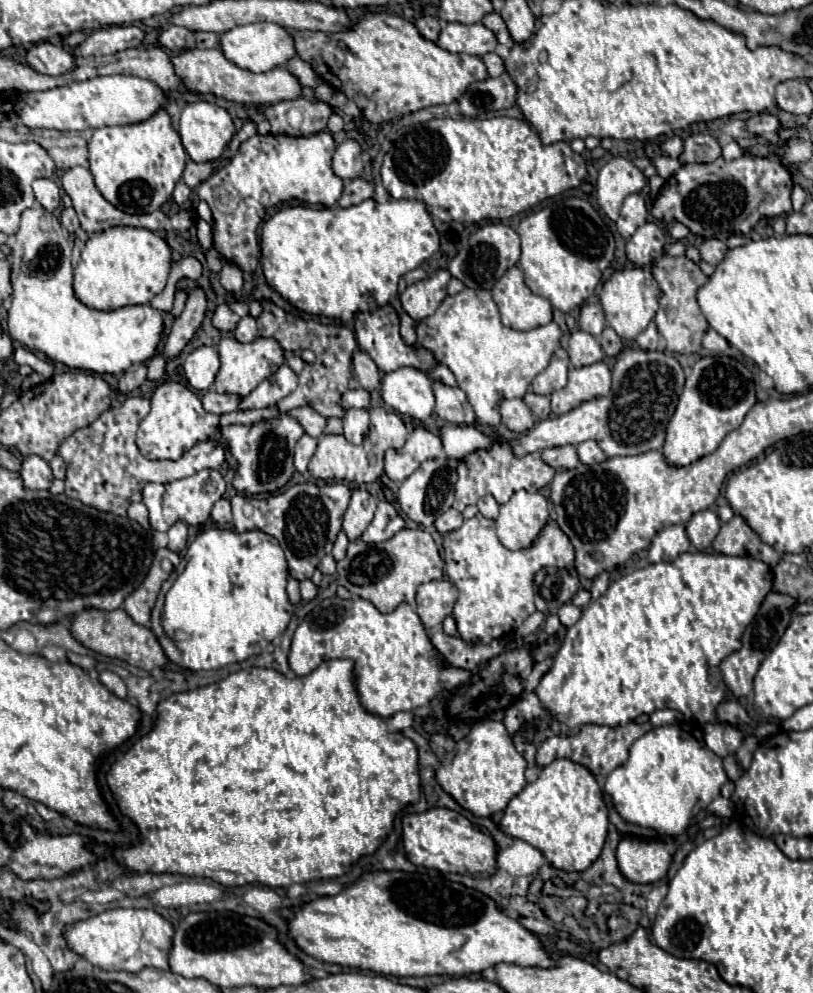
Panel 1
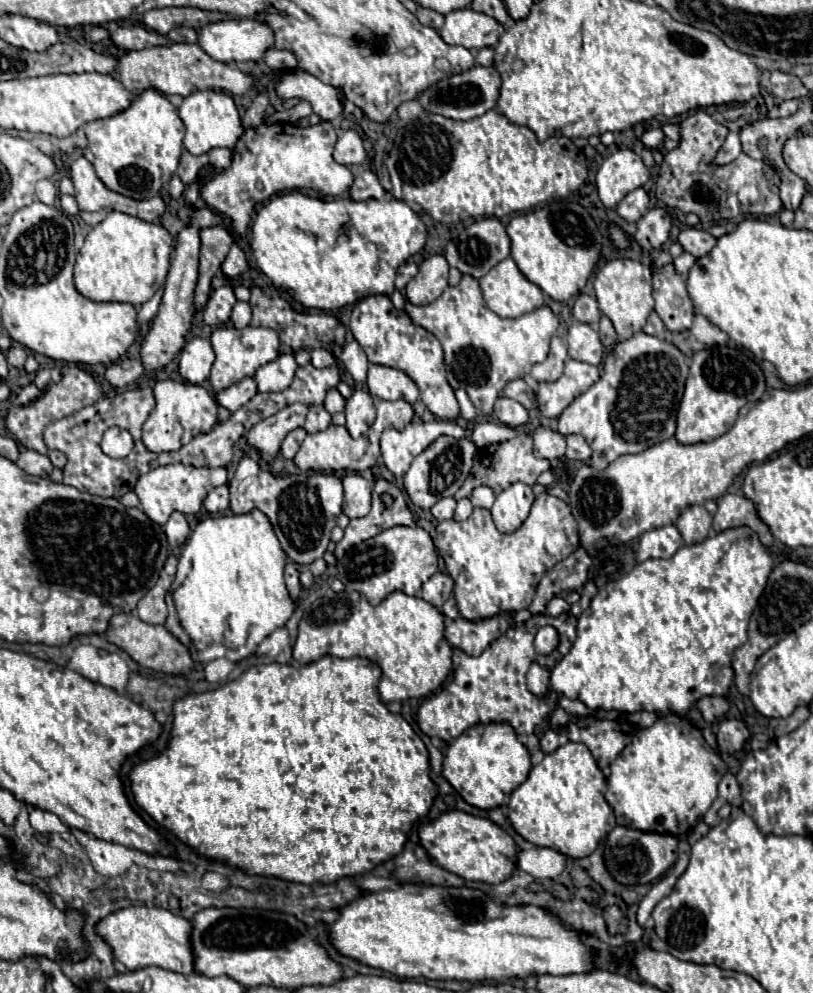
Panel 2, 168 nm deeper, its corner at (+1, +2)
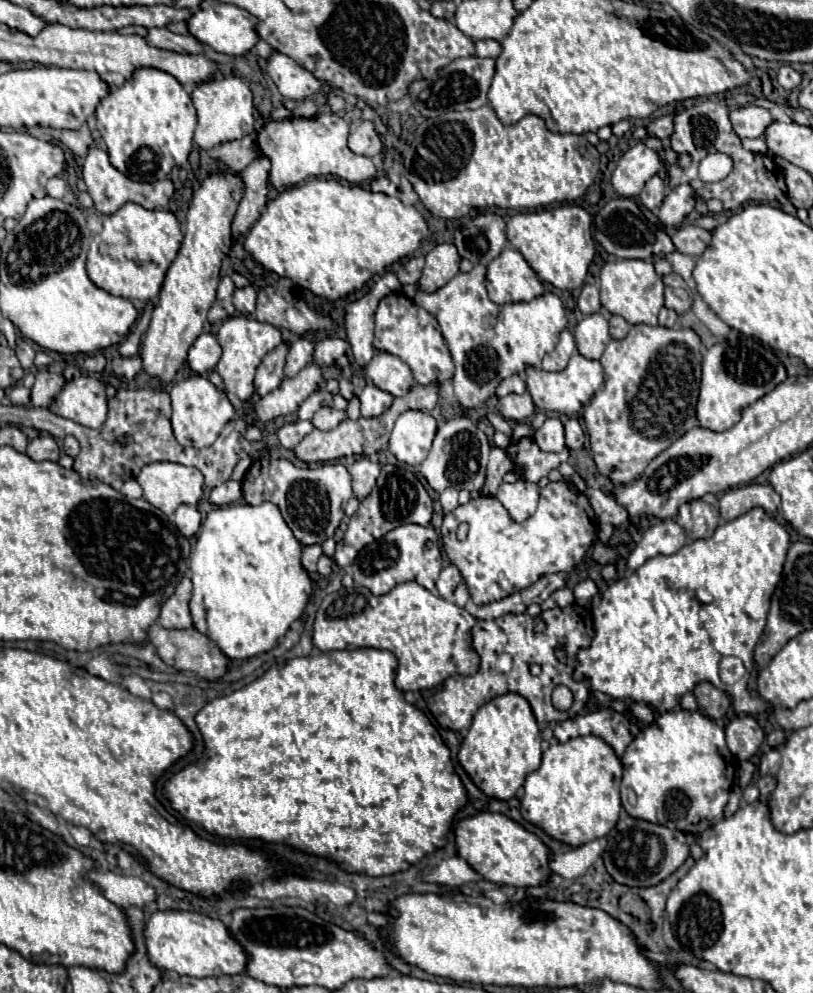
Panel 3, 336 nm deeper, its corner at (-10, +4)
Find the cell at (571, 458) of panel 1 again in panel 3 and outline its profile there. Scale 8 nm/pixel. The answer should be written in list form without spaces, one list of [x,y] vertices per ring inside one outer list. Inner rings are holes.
[[[548,418],[536,432],[534,432],[534,442],[544,450],[544,452],[560,452],[564,444],[564,426],[558,418]]]

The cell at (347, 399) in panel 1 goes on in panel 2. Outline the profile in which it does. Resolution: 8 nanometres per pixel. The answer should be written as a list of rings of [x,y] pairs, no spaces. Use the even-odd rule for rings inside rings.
[[[331,388],[329,392],[327,392],[327,398],[325,398],[325,410],[327,412],[331,412],[331,414],[335,414],[335,412],[343,412],[343,408],[345,408],[345,398],[339,394],[339,390],[337,388]]]

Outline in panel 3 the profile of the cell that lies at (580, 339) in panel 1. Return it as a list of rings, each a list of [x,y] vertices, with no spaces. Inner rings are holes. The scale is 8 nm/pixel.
[[[600,312],[586,316],[582,322],[578,322],[574,330],[574,338],[576,338],[578,352],[582,356],[600,360],[604,346],[612,340],[608,334],[608,320]]]

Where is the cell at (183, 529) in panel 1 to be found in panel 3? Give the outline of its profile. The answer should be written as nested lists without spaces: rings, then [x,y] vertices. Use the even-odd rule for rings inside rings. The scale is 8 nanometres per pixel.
[[[188,504],[178,506],[178,510],[174,512],[174,524],[178,526],[178,530],[180,530],[186,538],[190,538],[192,534],[198,532],[198,528],[200,528],[200,520],[202,520],[200,512],[198,512],[196,508],[188,506]]]

